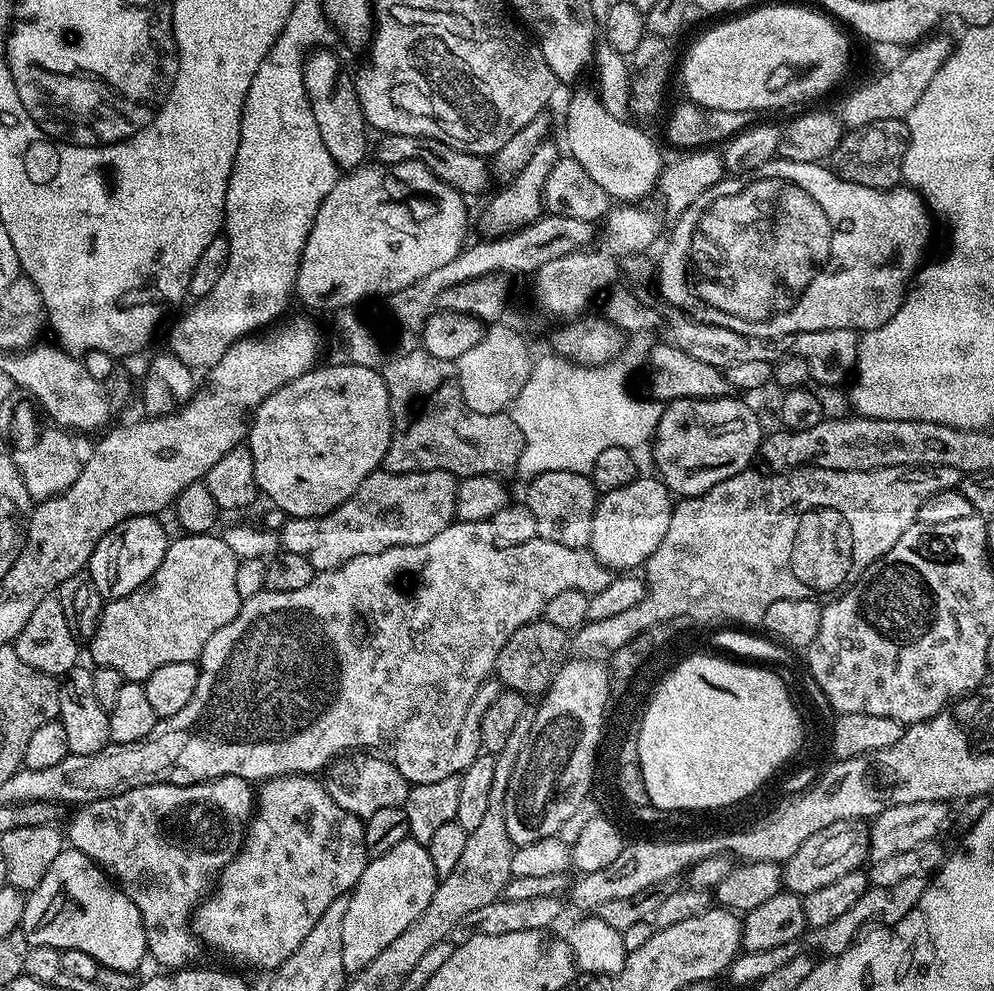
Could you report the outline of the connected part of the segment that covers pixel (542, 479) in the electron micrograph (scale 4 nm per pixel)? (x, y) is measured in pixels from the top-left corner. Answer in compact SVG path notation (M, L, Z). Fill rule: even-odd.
M554 470L531 477L527 484L526 503L530 514L534 514L537 537L571 548L588 548L590 526L594 522L594 510L598 499L591 475L583 472Z

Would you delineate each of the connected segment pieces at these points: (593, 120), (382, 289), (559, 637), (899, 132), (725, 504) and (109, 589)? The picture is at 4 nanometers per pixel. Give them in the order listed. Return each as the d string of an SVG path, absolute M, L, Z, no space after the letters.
M582 88L576 91L566 108L564 124L568 127L568 148L572 151L569 152L571 159L577 160L582 170L586 170L586 174L590 174L590 178L594 178L594 182L598 182L598 186L602 186L602 190L606 190L606 194L613 201L643 201L640 199L654 192L660 179L662 171L660 148L643 132L645 131L643 127L635 128L634 125L628 124L627 119L612 116L603 106L599 95L593 89L591 90Z
M407 160L397 164L368 162L361 167L351 169L347 174L341 175L337 179L334 190L330 190L330 194L326 194L326 198L320 204L316 221L304 247L304 253L300 256L300 269L296 275L296 287L294 289L295 295L297 297L300 295L301 302L308 308L339 310L352 308L356 306L359 300L364 300L367 296L387 298L393 292L402 290L402 286L410 286L410 282L414 282L418 278L426 278L426 274L446 266L446 262L450 262L450 258L454 258L460 253L460 249L465 247L464 235L468 232L468 208L464 205L464 200L465 197L461 193L451 188L446 182L442 182L442 178L435 176L425 164L417 160Z
M546 619L532 620L523 624L510 638L506 638L506 646L498 650L494 676L507 691L518 692L525 698L539 697L547 692L560 667L560 659L569 647L570 640L558 626Z
M886 118L882 122L870 122L869 125L862 125L845 131L841 136L838 146L832 151L830 167L837 176L846 182L854 182L858 186L870 186L871 188L882 188L885 190L895 189L895 184L901 183L904 174L904 155L908 149L908 126L904 120Z
M904 465L890 466L889 468L875 468L869 472L858 470L826 470L805 466L803 468L789 468L776 470L769 474L764 472L752 472L745 470L718 482L710 490L706 490L700 496L686 496L675 501L670 514L670 526L666 529L666 538L658 542L658 550L648 559L646 565L646 587L644 597L636 606L618 614L615 618L602 618L601 620L588 620L584 625L585 635L600 644L623 644L643 624L651 624L654 620L662 620L664 617L673 616L673 613L691 613L700 620L757 620L767 606L774 602L783 602L786 598L798 598L799 600L818 600L827 602L835 597L842 596L850 589L856 587L864 573L877 564L885 554L910 530L918 521L918 510L922 510L922 502L930 498L930 494L938 494L938 490L946 490L959 485L962 473L953 468L934 468L921 466L918 468L906 468Z
M155 515L126 518L114 526L98 542L94 554L88 560L87 573L98 586L105 601L117 600L142 587L158 570L170 543L170 536L164 533Z

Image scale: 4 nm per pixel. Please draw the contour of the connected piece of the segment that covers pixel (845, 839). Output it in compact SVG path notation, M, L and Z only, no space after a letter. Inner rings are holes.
M839 820L838 822L834 822L834 826L826 826L826 830L818 830L818 834L810 834L810 838L806 838L806 842L802 842L802 846L798 846L795 854L783 865L784 888L789 892L796 893L801 898L809 896L810 893L822 886L830 886L830 882L842 878L842 874L850 874L857 871L863 865L860 863L864 859L867 861L869 856L869 825L864 820Z

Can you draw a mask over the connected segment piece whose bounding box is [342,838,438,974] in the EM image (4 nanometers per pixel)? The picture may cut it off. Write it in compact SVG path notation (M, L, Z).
M414 839L403 840L394 846L394 850L386 850L386 854L371 857L362 870L362 878L352 888L348 896L348 905L346 906L346 919L342 921L342 966L345 973L355 974L370 966L406 926L410 926L430 906L430 898L434 898L434 890L438 883L438 877L434 870L434 862L430 862L430 854L425 845L419 844Z

